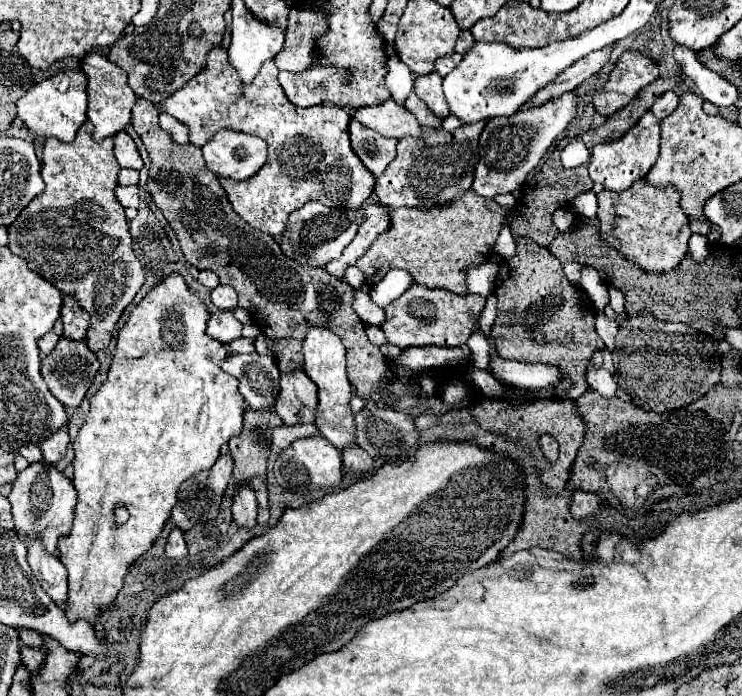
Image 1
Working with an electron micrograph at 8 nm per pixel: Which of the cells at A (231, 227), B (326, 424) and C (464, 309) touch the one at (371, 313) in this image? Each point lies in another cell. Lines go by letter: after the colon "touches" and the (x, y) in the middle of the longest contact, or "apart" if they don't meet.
A: touches (354, 310)
B: apart
C: touches (384, 316)

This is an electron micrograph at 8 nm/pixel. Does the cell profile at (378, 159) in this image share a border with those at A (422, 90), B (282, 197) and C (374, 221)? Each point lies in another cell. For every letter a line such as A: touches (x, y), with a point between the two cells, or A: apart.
A: apart
B: touches (356, 153)
C: apart

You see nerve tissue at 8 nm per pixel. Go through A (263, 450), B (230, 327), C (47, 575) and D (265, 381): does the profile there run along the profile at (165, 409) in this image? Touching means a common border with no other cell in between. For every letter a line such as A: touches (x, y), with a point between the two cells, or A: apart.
A: touches (240, 429)
B: touches (213, 336)
C: touches (67, 578)
D: touches (236, 378)

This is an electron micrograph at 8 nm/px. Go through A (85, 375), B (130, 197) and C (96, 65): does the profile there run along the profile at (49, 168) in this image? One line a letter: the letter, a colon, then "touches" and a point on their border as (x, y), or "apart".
A: touches (90, 349)
B: touches (116, 197)
C: touches (92, 133)

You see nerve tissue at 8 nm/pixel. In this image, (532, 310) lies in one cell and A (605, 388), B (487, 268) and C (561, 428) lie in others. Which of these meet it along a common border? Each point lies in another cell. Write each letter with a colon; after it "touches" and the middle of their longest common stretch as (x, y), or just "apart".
A: touches (586, 379)
B: touches (496, 276)
C: touches (554, 399)

